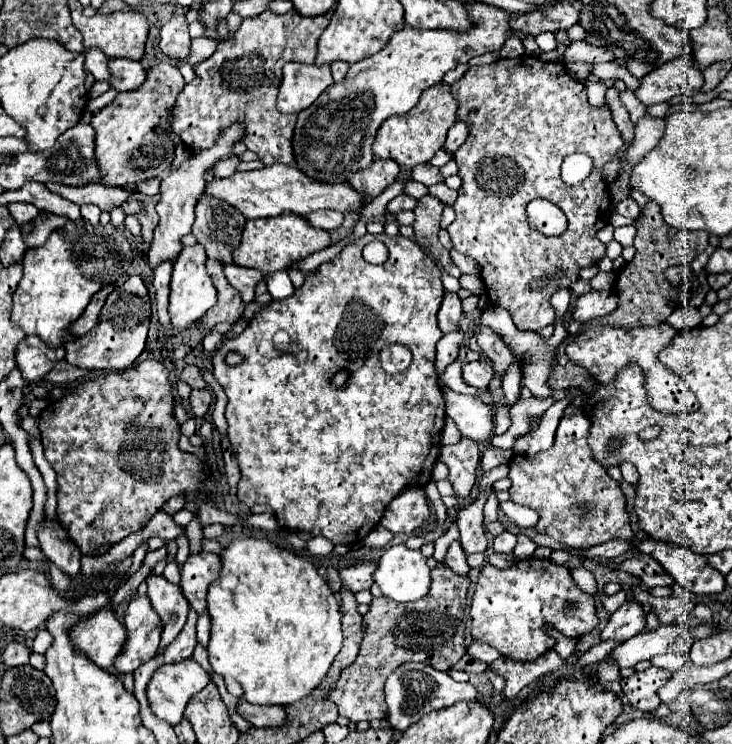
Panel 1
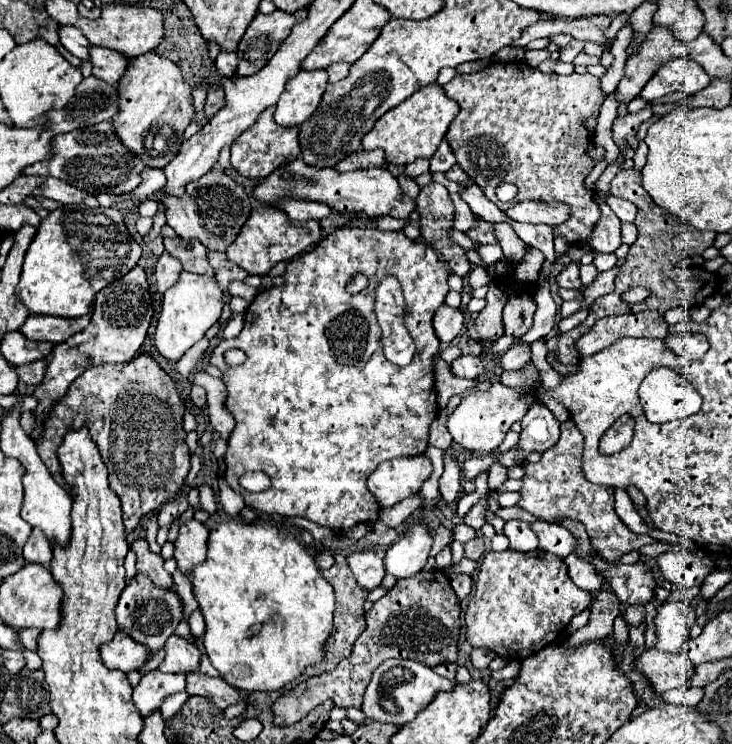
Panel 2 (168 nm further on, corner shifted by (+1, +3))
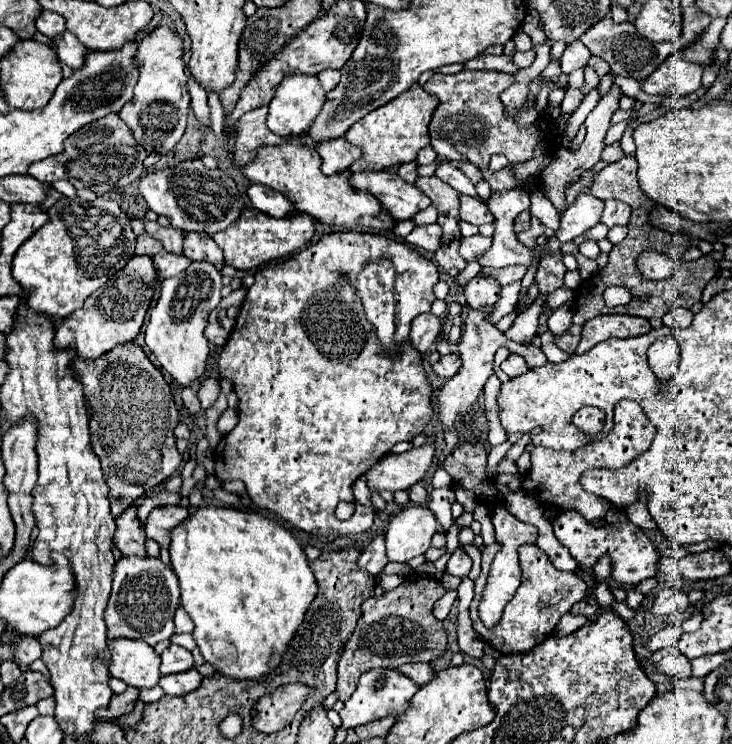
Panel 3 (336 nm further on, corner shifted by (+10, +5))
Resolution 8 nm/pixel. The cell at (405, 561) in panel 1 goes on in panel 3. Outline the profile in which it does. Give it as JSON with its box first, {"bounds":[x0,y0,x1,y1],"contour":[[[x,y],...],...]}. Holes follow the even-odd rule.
{"bounds":[386,506,438,562],"contour":[[[408,506],[392,516],[386,532],[386,552],[392,562],[406,562],[424,554],[438,530],[436,516],[426,506]]]}

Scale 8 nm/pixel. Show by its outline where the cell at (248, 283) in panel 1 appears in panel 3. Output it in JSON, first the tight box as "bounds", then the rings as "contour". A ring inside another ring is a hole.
{"bounds":[184,232,222,262],"contour":[[[186,232],[184,234],[184,254],[190,260],[206,260],[206,262],[222,262],[222,250],[214,244],[212,236],[206,232]]]}

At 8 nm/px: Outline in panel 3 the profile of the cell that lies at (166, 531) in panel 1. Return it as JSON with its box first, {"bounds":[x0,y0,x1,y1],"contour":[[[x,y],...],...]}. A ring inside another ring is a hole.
{"bounds":[146,504,188,546],"contour":[[[170,504],[170,506],[160,506],[160,508],[154,508],[146,520],[146,536],[154,538],[160,546],[168,546],[168,536],[170,536],[170,530],[184,522],[184,518],[188,518],[188,510],[178,506],[178,504]]]}

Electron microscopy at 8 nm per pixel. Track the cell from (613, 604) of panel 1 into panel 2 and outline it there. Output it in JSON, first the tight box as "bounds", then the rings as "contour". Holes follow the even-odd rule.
{"bounds":[563,590,621,647],"contour":[[[601,590],[593,598],[589,624],[574,632],[563,645],[573,647],[590,641],[605,642],[613,634],[613,620],[619,616],[619,608],[621,608],[619,598],[609,590]]]}

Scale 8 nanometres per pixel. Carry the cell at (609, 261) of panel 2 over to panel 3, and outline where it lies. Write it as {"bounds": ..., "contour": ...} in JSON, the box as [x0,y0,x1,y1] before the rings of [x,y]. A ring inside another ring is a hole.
{"bounds":[578,240,600,258],"contour":[[[584,240],[580,246],[578,246],[578,250],[580,250],[580,254],[582,256],[586,256],[586,258],[598,258],[598,254],[600,254],[600,248],[598,248],[598,244],[594,242],[594,240]]]}

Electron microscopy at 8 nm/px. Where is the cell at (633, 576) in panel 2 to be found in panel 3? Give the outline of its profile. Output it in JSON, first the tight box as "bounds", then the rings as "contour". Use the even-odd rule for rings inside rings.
{"bounds":[554,510,660,588],"contour":[[[562,510],[560,516],[554,520],[554,534],[558,542],[570,550],[570,554],[576,558],[580,566],[592,568],[602,554],[610,554],[612,576],[618,584],[626,588],[632,588],[646,578],[652,578],[660,564],[660,552],[656,544],[630,522],[618,522],[618,524],[608,524],[606,528],[594,528],[578,512]]]}

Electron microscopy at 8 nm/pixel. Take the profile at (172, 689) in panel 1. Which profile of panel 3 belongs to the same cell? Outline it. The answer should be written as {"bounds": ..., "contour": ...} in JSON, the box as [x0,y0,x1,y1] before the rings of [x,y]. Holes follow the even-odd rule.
{"bounds":[96,688,140,722],"contour":[[[126,688],[126,692],[114,694],[106,708],[98,708],[96,710],[96,720],[98,722],[112,722],[118,716],[124,716],[124,714],[132,712],[134,710],[134,702],[138,700],[138,692],[140,690],[136,690],[136,688]]]}

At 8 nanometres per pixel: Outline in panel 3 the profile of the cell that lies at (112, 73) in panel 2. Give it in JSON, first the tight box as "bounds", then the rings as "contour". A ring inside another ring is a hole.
{"bounds":[52,32,86,68],"contour":[[[62,32],[58,36],[52,38],[54,48],[58,52],[60,62],[64,62],[70,68],[80,68],[84,64],[84,56],[86,56],[86,48],[80,44],[80,40],[72,34],[72,32]]]}

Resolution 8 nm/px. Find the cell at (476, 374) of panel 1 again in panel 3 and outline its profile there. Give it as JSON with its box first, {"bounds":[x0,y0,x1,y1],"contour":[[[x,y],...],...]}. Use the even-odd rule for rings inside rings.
{"bounds":[432,354,460,380],"contour":[[[448,354],[448,356],[442,356],[436,364],[432,364],[432,370],[436,376],[448,380],[452,378],[460,368],[460,356],[458,354]]]}

